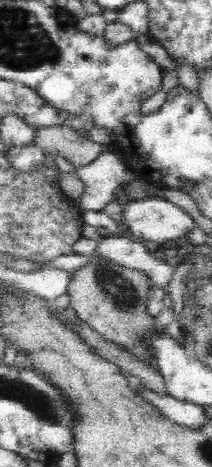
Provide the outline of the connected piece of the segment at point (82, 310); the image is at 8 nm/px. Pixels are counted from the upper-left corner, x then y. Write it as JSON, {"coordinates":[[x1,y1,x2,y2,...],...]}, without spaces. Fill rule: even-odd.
{"coordinates":[[94,259,92,263,75,271,68,289,68,298,69,307,76,311,76,319,80,323,86,323,102,339,135,357,152,373,161,374,156,346,152,341,160,339,166,330,158,323,158,316,152,316,148,311,152,286,153,281,148,273,140,268]]}

